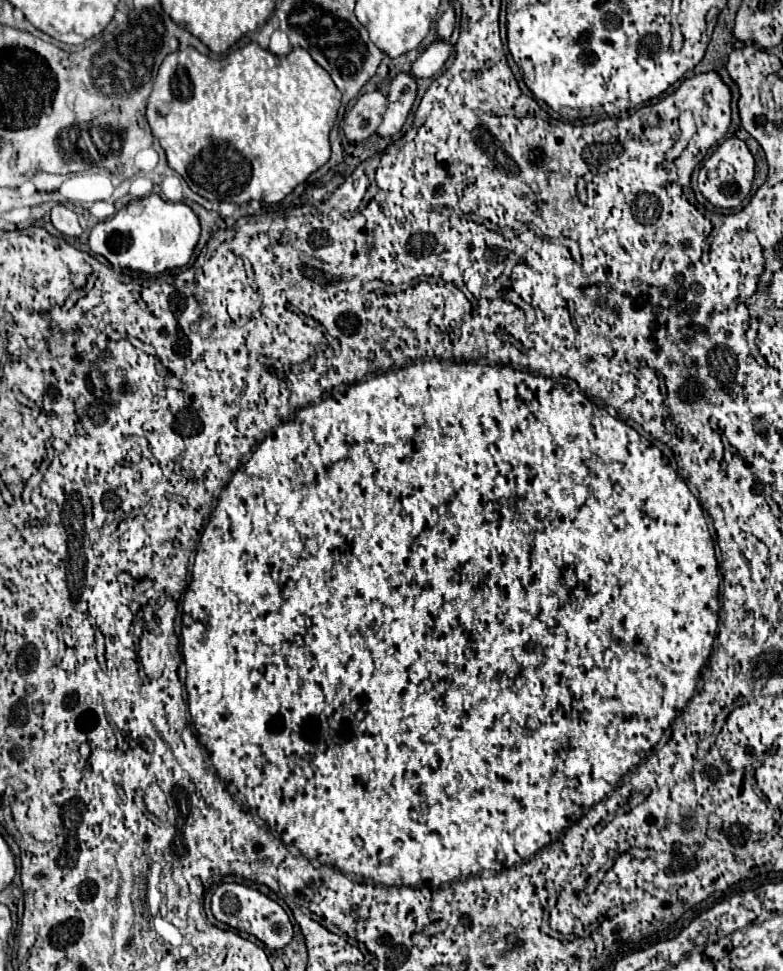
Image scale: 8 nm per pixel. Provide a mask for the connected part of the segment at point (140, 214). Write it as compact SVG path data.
M151 193L127 203L113 219L97 223L91 229L89 247L93 253L103 255L113 267L155 275L187 265L199 241L199 233L199 219L189 205L165 201L157 193Z

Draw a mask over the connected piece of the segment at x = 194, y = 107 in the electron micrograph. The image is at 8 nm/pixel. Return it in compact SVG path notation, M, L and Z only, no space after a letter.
M251 41L217 61L201 55L195 47L167 55L153 81L147 121L167 151L169 167L201 197L217 203L249 203L253 199L277 203L329 161L329 131L339 107L339 89L327 71L313 61L307 49L293 47L289 55L277 57Z

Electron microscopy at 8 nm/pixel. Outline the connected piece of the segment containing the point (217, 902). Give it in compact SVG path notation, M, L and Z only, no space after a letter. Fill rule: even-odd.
M221 883L217 887L217 891L213 893L211 911L213 911L213 917L217 921L225 923L227 927L255 935L269 951L283 949L293 939L293 927L291 927L287 913L283 911L283 907L253 887L239 885L239 883Z

